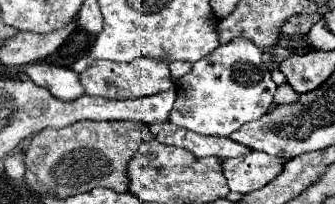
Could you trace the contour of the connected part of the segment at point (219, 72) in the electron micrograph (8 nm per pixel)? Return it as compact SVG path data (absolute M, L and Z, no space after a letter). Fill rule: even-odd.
M235 37L235 41L219 45L215 51L199 59L193 69L181 77L169 123L201 135L229 137L243 123L267 115L273 107L275 91L277 85L271 79L261 49L243 37Z

